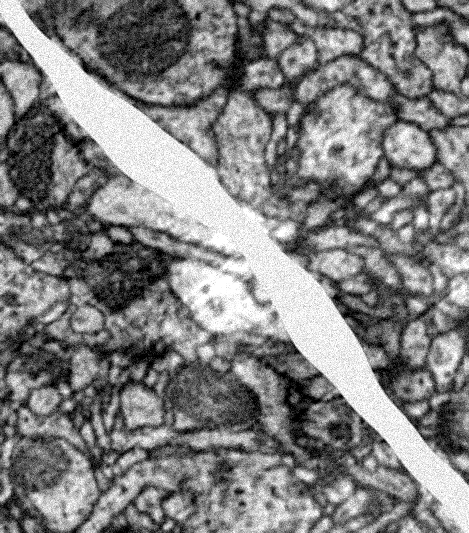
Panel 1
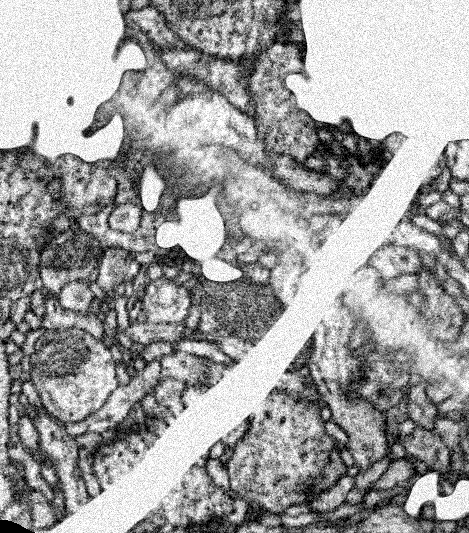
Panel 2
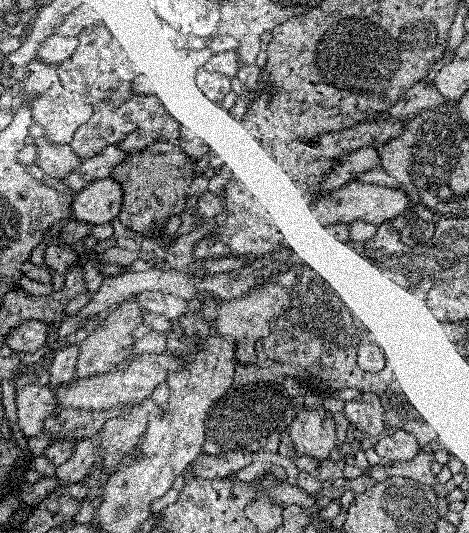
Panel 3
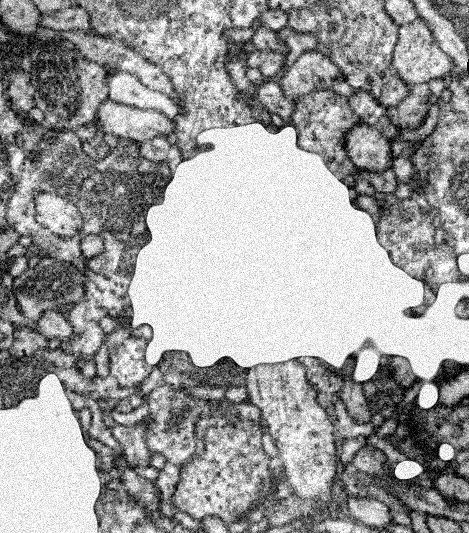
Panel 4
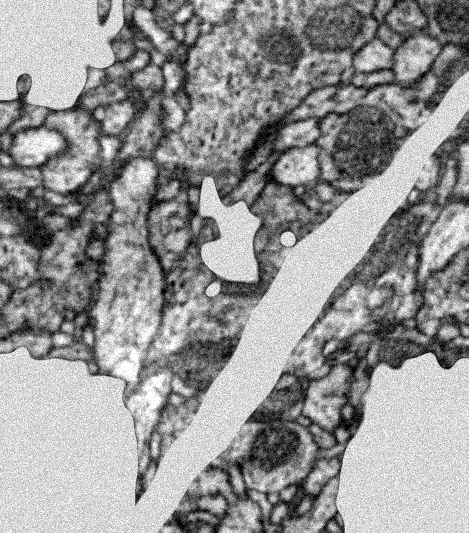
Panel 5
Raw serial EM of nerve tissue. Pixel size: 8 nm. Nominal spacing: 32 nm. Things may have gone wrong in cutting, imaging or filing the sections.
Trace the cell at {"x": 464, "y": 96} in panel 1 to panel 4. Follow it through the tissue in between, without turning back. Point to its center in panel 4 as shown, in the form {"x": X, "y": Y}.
{"x": 413, "y": 111}

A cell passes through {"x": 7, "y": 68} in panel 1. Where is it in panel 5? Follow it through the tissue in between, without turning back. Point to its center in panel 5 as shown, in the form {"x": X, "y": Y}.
{"x": 375, "y": 57}

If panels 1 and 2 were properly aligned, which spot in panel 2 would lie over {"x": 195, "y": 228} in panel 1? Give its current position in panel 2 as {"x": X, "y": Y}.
{"x": 262, "y": 153}

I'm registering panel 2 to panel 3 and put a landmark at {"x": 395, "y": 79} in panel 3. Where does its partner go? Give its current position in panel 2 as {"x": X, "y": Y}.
{"x": 170, "y": 1}

